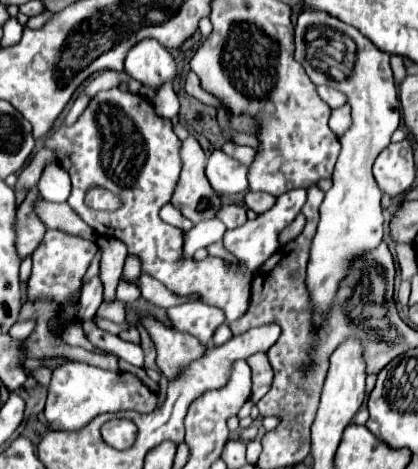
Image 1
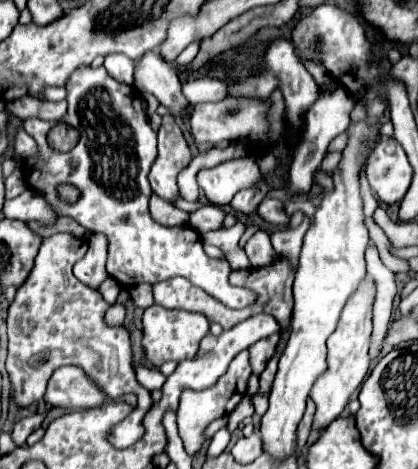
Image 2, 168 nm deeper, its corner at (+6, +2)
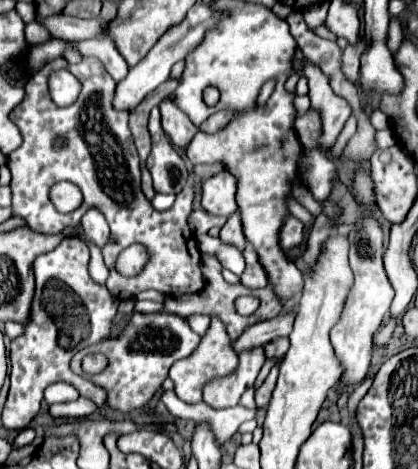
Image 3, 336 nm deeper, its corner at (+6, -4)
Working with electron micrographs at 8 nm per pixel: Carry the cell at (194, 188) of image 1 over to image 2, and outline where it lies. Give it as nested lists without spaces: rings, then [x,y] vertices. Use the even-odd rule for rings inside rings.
[[[164,116],[158,130],[158,158],[148,176],[154,194],[170,204],[180,200],[182,194],[176,178],[190,164],[190,160],[192,152],[180,126],[172,116]]]

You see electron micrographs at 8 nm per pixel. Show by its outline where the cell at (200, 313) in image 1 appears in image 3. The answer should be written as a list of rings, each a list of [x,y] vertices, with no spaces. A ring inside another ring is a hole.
[[[134,312],[134,316],[130,318],[128,326],[122,330],[120,336],[106,338],[98,344],[78,352],[72,358],[70,368],[78,376],[82,376],[82,378],[90,380],[92,384],[106,390],[106,402],[104,404],[108,408],[122,412],[122,414],[128,414],[136,408],[144,408],[152,400],[152,396],[162,388],[162,382],[168,378],[170,366],[176,360],[190,356],[198,344],[200,344],[200,336],[190,330],[190,326],[184,318],[170,314],[170,312],[156,312],[156,314]],[[88,352],[100,352],[100,354],[108,356],[110,364],[102,374],[90,376],[90,374],[82,372],[80,360]]]

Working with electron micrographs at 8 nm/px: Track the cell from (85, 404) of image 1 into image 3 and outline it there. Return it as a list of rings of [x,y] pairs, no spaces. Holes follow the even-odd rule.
[[[56,382],[56,384],[50,384],[44,392],[44,400],[48,404],[58,404],[58,402],[72,402],[76,400],[80,394],[78,390],[72,386],[72,384],[66,384],[66,382]]]

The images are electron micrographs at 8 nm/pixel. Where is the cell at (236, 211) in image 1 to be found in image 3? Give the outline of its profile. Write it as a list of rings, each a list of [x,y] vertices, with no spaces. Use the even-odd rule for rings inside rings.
[[[194,210],[190,214],[190,228],[194,230],[194,234],[206,234],[210,228],[218,226],[222,228],[226,224],[226,218],[220,218],[220,216],[212,216],[212,214],[206,214],[204,210]]]

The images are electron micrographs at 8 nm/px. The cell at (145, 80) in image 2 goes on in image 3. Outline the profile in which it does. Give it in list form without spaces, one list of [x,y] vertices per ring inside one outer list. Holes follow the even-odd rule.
[[[164,100],[160,104],[160,112],[162,112],[162,128],[170,138],[170,142],[176,148],[186,148],[190,138],[196,134],[196,126],[172,100]]]

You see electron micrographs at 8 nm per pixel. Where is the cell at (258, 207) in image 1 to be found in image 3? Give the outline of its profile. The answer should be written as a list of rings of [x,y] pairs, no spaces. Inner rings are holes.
[[[288,216],[282,230],[280,230],[280,244],[284,250],[292,250],[298,248],[304,240],[304,232],[302,232],[302,222],[296,220],[294,216]]]

